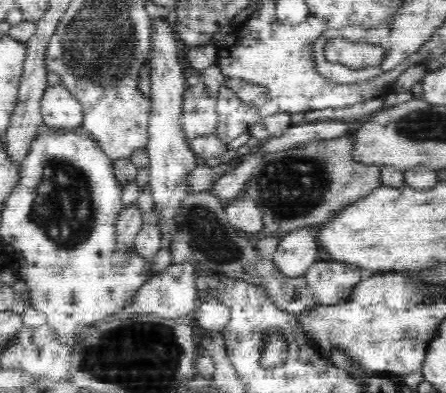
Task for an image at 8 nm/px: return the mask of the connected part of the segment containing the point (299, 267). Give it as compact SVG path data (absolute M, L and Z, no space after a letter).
M324 223L295 228L284 235L273 259L286 275L304 275L311 264L320 260L320 234Z

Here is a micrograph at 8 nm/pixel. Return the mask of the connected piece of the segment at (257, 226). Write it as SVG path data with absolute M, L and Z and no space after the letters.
M246 197L229 201L225 207L228 222L247 235L259 233L264 228L264 221L259 208Z

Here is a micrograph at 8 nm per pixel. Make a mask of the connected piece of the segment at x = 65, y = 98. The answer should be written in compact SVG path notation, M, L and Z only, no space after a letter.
M64 87L48 88L41 105L44 124L52 131L83 131L82 105Z

